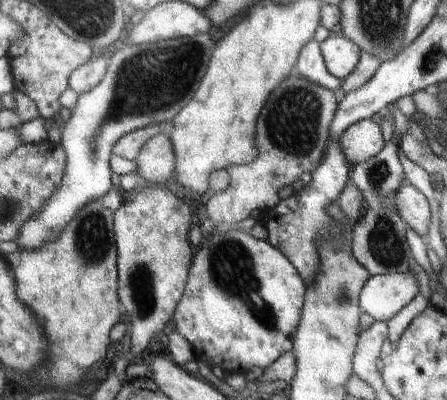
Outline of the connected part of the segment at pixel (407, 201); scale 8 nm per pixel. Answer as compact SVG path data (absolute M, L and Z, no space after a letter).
M410 184L400 186L393 193L398 215L408 228L412 228L420 238L427 240L431 214L426 196Z

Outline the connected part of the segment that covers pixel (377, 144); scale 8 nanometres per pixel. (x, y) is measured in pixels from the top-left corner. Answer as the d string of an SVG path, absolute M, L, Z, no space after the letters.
M362 119L341 136L341 147L351 167L373 159L384 150L385 142L380 127L372 119Z

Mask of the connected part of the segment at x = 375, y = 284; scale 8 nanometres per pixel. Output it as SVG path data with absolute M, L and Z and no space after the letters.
M409 269L374 275L362 291L362 310L374 321L390 322L418 293L418 280Z

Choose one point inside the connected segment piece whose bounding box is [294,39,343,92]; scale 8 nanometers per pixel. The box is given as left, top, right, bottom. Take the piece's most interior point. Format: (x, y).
(311, 64)

